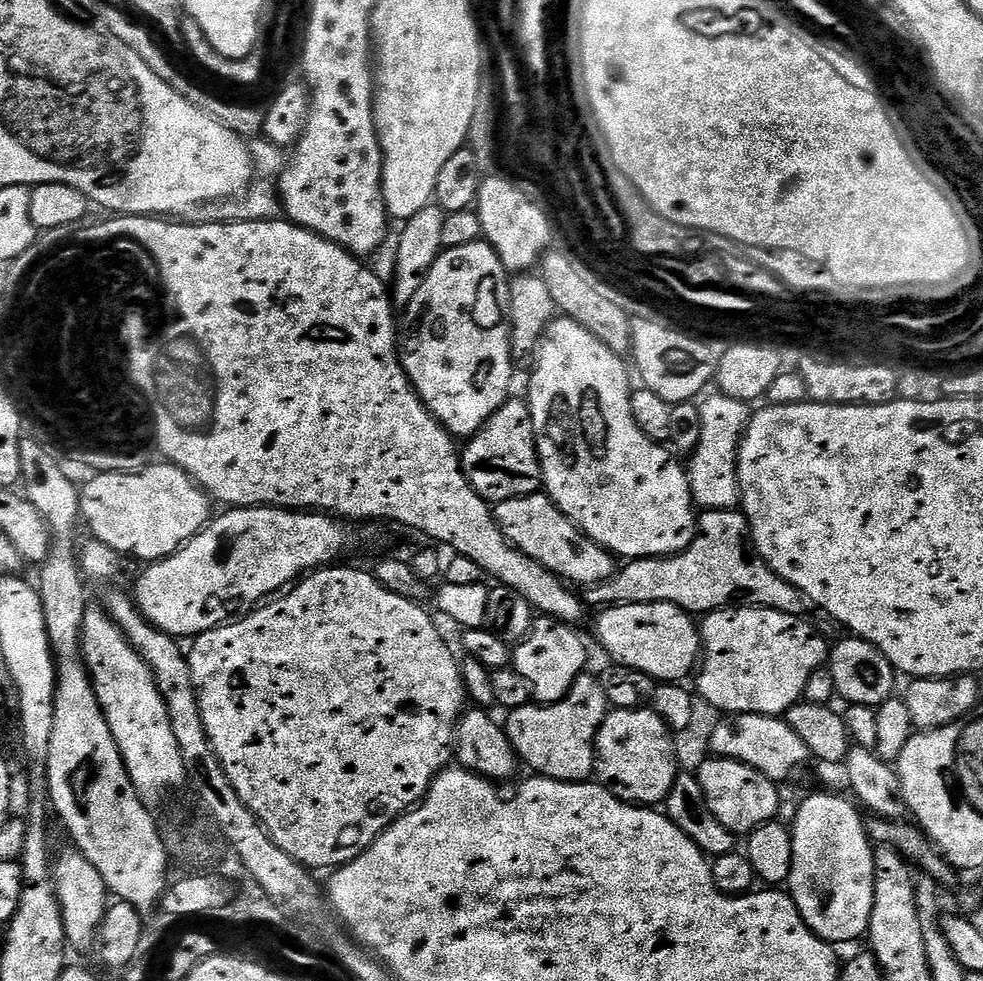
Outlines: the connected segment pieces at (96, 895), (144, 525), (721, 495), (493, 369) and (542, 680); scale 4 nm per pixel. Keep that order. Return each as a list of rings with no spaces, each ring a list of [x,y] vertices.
[[[67,846],[54,856],[54,885],[60,903],[64,939],[67,947],[76,952],[88,952],[97,947],[100,927],[108,912],[110,893],[102,874],[94,870],[90,858],[80,853],[79,848]]]
[[[156,462],[152,469],[140,471],[104,472],[80,488],[80,514],[83,523],[88,523],[92,531],[89,533],[125,557],[137,556],[143,562],[155,562],[173,556],[187,540],[201,532],[210,519],[208,504],[208,493],[187,472],[171,462]]]
[[[723,394],[715,395],[705,395],[704,404],[699,405],[700,437],[698,446],[690,454],[689,460],[692,461],[687,461],[686,471],[692,499],[701,509],[735,509],[740,504],[740,483],[736,463],[740,453],[740,439],[748,427],[750,408],[743,400],[735,400]]]
[[[481,238],[470,242],[470,246],[443,249],[440,257],[434,262],[430,274],[426,274],[426,278],[422,282],[422,290],[418,290],[418,294],[414,294],[414,298],[406,305],[406,312],[408,312],[409,318],[412,319],[412,329],[409,330],[408,337],[405,340],[403,337],[402,351],[399,353],[398,359],[404,366],[404,373],[412,382],[412,388],[419,394],[421,402],[427,406],[428,413],[436,419],[436,423],[440,424],[446,431],[451,432],[453,437],[471,438],[475,436],[477,430],[504,405],[505,400],[509,399],[511,392],[508,391],[512,388],[512,367],[514,367],[512,343],[508,337],[510,325],[506,311],[506,305],[509,301],[509,283],[510,274],[502,266],[498,254],[492,249],[487,240]]]
[[[550,616],[533,619],[532,628],[519,644],[515,645],[511,667],[515,668],[530,686],[533,697],[541,704],[557,704],[574,686],[579,676],[585,675],[588,648],[577,629]]]

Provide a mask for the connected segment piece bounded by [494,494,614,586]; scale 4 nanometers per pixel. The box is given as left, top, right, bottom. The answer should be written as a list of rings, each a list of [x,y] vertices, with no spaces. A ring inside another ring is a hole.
[[[547,494],[507,500],[495,505],[494,515],[496,524],[504,531],[504,537],[510,544],[549,568],[565,582],[591,586],[608,579],[614,571],[613,557],[589,536],[585,536],[569,516],[562,514],[562,510],[556,507],[552,497]]]

